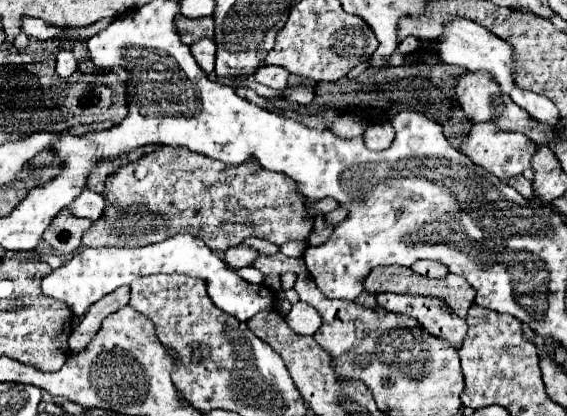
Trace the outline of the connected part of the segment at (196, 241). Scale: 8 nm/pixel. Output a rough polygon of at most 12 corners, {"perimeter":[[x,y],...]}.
{"perimeter":[[199,237],[83,249],[45,277],[43,293],[75,315],[155,273],[201,277],[239,321],[273,309]]}

